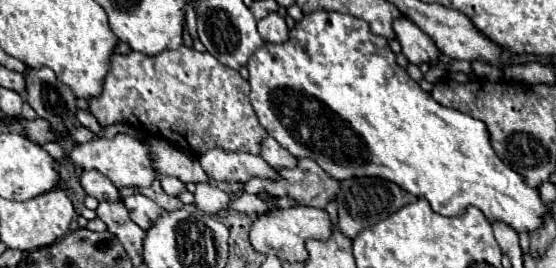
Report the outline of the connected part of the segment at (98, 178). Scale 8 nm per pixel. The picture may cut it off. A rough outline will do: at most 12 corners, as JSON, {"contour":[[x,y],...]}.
{"contour":[[84,169],[80,183],[98,201],[118,201],[120,193],[96,169]]}

